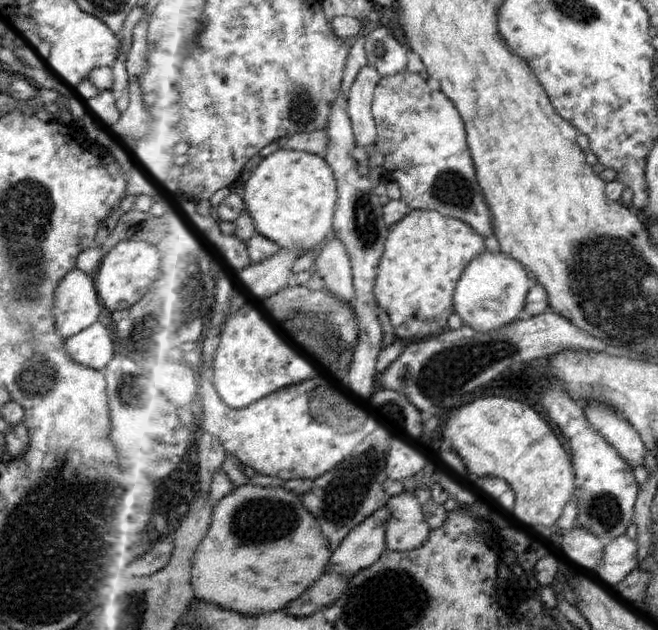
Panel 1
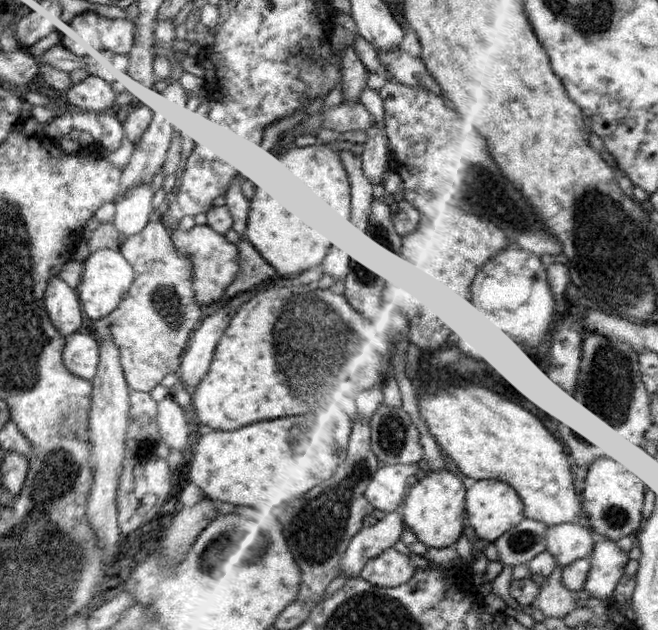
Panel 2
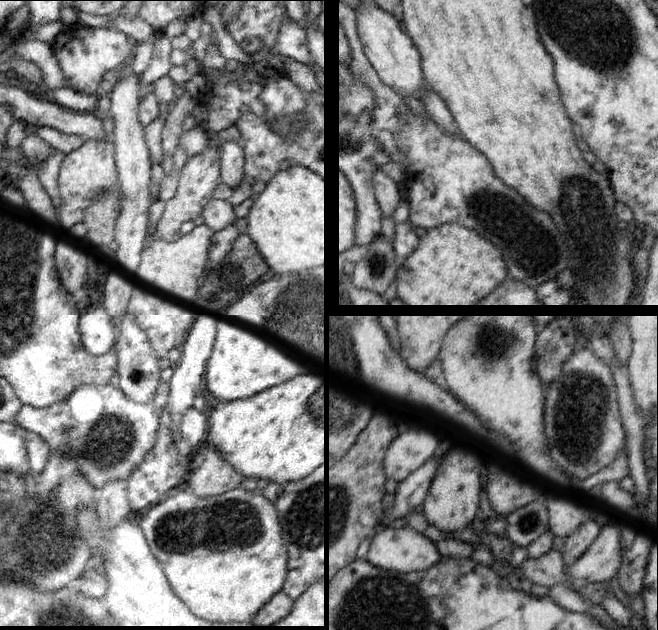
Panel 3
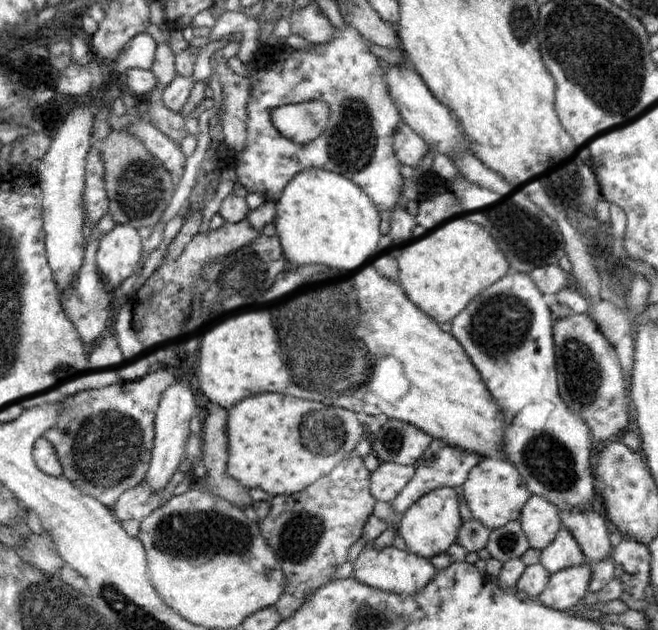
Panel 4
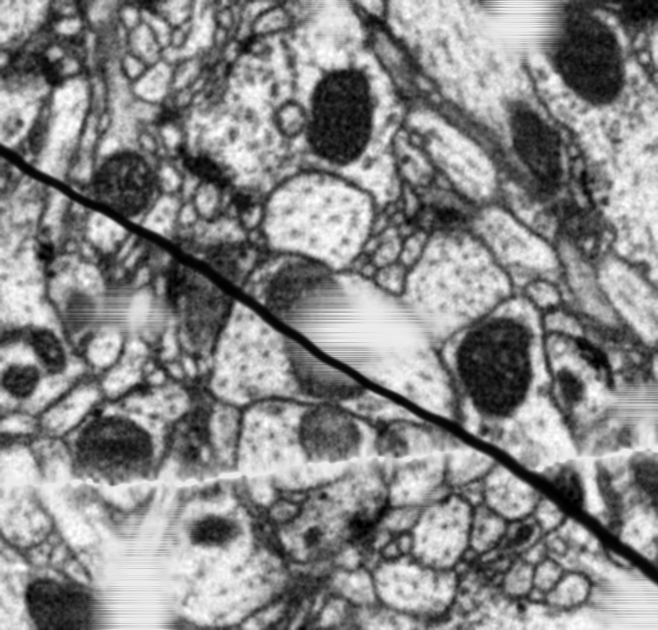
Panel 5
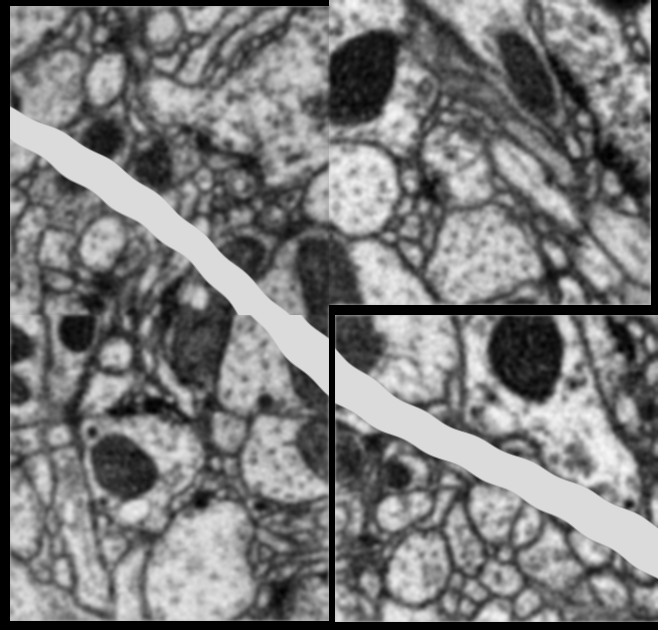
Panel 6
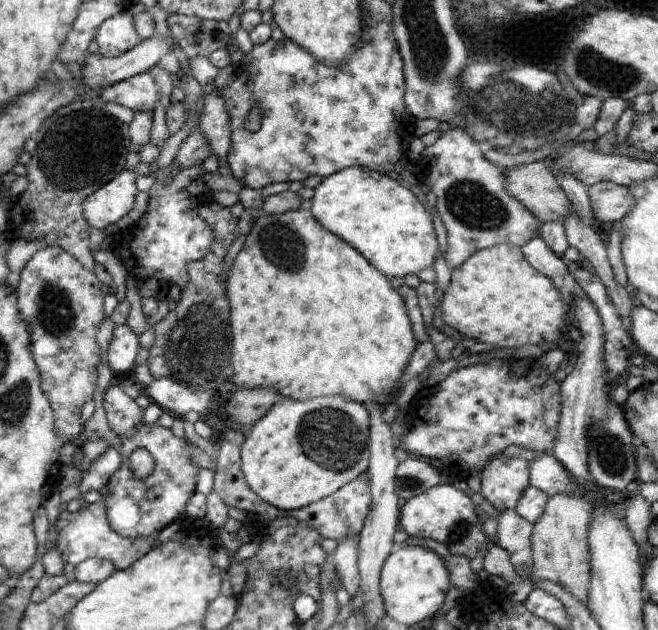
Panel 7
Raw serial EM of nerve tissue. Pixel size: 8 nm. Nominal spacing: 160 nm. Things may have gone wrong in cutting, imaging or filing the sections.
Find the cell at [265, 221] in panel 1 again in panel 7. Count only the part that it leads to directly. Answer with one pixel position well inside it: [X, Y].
[387, 224]

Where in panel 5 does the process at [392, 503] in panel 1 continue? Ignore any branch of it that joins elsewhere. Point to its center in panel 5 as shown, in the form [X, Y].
[401, 583]

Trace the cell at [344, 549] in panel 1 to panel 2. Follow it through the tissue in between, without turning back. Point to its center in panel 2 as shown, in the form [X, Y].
[368, 542]

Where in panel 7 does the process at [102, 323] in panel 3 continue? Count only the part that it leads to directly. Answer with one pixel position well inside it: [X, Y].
[125, 346]

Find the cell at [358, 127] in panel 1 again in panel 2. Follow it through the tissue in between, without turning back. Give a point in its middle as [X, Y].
[376, 153]

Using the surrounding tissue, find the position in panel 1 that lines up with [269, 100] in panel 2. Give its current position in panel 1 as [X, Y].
[256, 107]

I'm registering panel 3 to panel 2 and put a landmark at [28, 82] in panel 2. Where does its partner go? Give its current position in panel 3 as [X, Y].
[17, 92]

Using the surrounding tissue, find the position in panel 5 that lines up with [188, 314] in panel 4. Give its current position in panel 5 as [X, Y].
[182, 288]

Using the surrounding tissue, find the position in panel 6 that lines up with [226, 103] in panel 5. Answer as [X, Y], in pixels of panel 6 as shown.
[251, 94]

